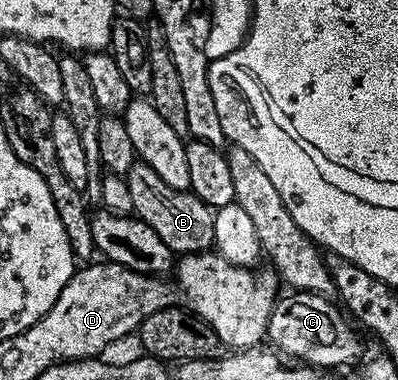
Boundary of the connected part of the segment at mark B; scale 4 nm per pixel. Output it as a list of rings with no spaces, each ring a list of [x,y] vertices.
[[[136,161],[125,177],[129,193],[133,195],[135,214],[142,222],[149,224],[149,228],[153,228],[153,232],[157,232],[161,240],[165,240],[172,255],[186,256],[212,249],[215,218],[212,207],[205,205],[193,193],[169,188],[169,184],[165,184],[165,180],[161,180],[161,176],[157,176],[157,172],[153,172],[153,168],[149,168],[144,162]]]

